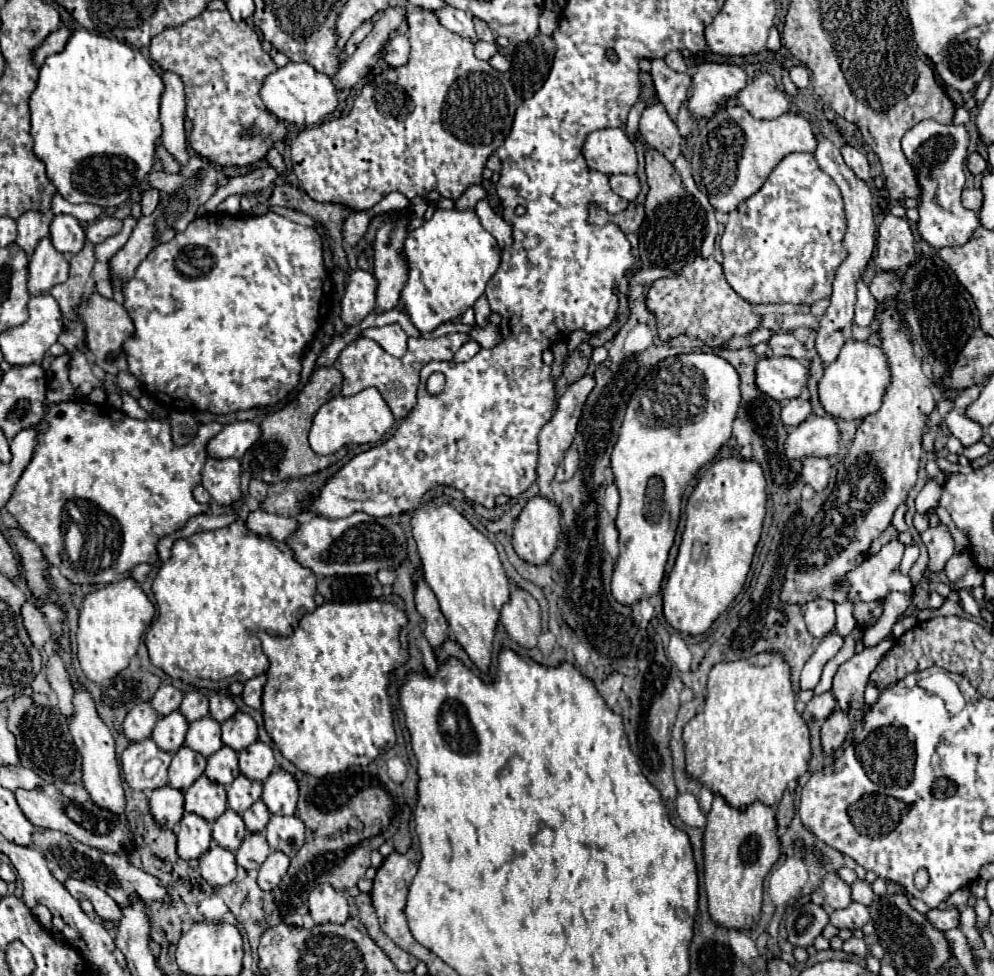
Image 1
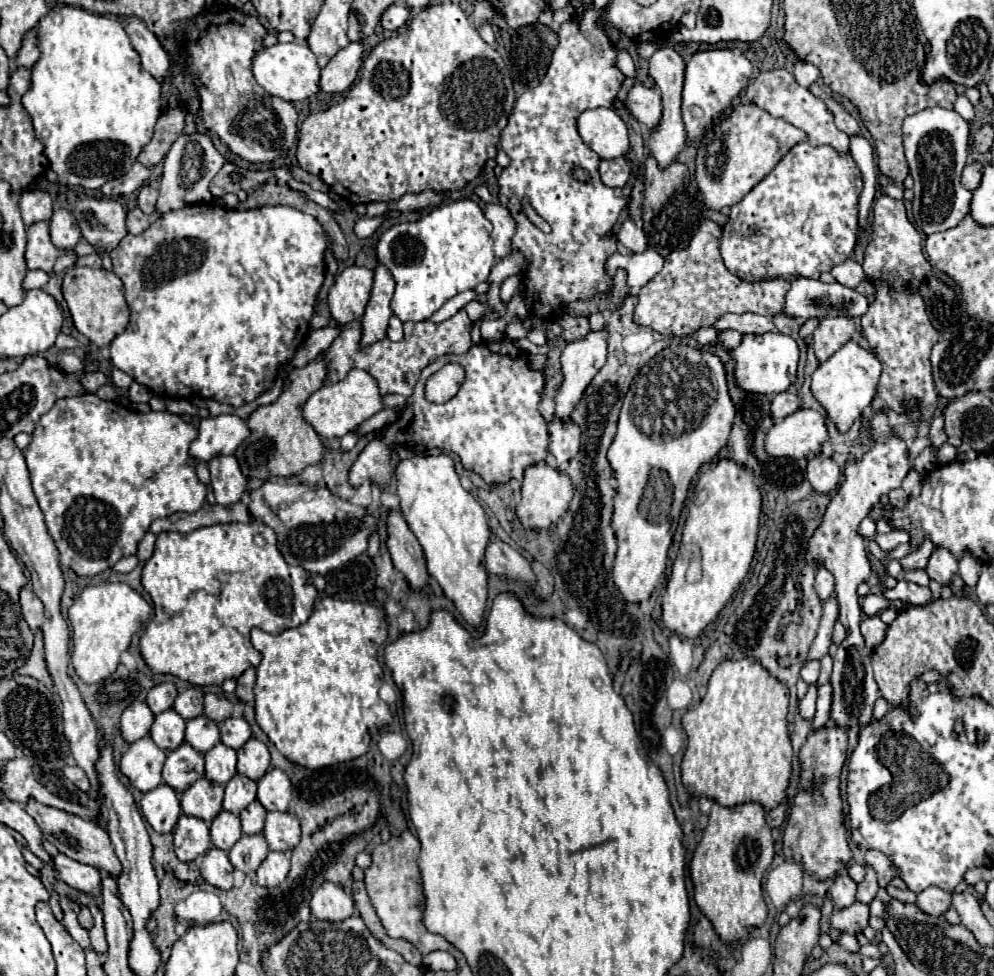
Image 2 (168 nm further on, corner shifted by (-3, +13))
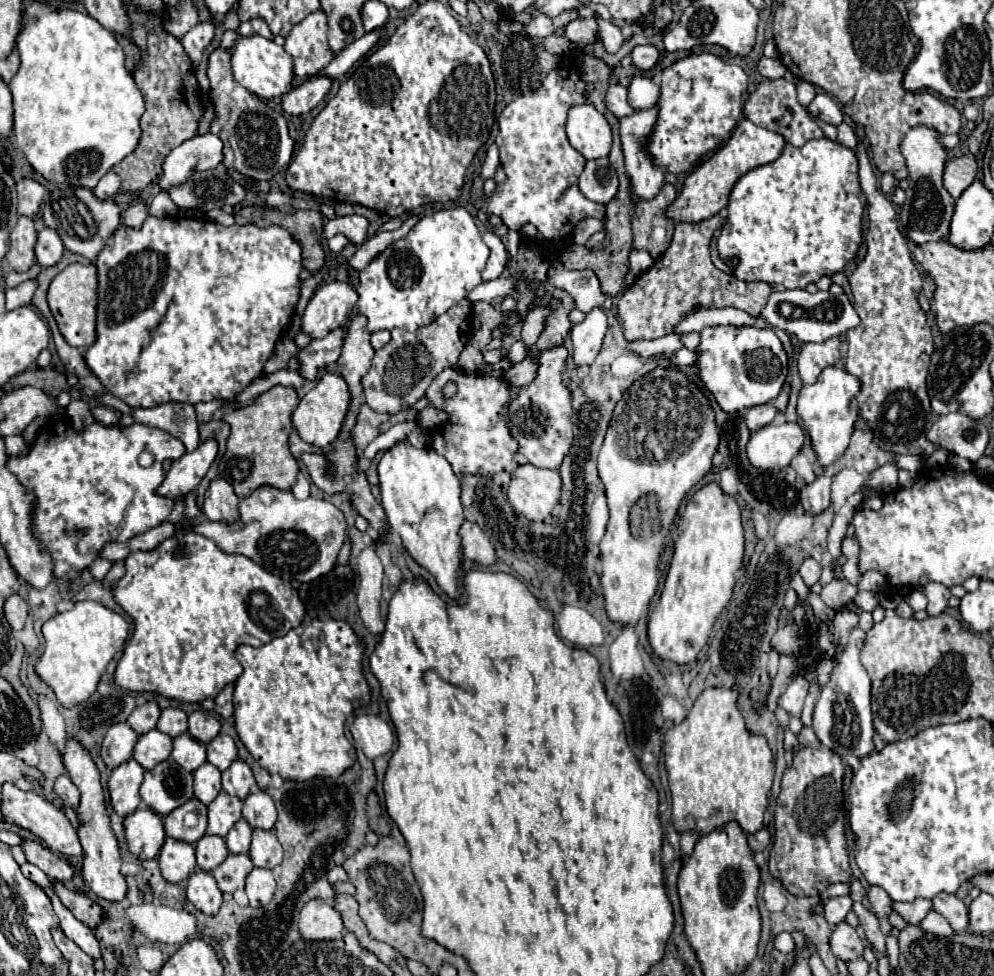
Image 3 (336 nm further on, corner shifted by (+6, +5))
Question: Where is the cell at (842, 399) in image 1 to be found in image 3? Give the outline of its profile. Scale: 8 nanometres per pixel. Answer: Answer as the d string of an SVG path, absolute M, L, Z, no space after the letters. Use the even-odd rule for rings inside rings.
M841 364L827 366L815 384L807 384L799 392L799 402L797 402L797 414L803 420L803 428L807 430L813 450L819 456L819 464L827 466L833 460L837 460L851 438L853 424L859 416L859 406L857 406L857 394L861 390L861 380L853 374L849 374Z

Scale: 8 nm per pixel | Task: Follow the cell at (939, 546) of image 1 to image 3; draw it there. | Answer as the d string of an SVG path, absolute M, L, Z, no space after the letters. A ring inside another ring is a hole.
M927 582L927 584L923 584L921 590L923 590L923 594L929 600L929 606L927 606L929 616L937 616L937 614L941 614L947 608L947 600L949 600L951 592L949 592L949 588L945 584Z

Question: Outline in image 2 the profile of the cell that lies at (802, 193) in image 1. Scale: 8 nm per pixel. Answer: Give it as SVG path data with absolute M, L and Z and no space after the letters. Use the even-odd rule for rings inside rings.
M808 142L796 144L768 176L764 176L738 204L732 206L730 220L724 226L720 242L726 268L748 282L772 278L784 278L790 282L796 278L816 280L822 272L830 272L854 252L858 240L858 198L862 186L862 174L850 154L840 156L834 148L812 148Z

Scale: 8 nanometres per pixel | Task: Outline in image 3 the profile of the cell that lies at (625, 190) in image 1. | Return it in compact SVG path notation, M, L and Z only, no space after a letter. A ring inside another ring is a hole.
M609 158L589 160L585 164L583 174L579 176L581 192L593 202L607 204L615 196L617 186L619 186L617 174L615 174L615 168L611 166Z

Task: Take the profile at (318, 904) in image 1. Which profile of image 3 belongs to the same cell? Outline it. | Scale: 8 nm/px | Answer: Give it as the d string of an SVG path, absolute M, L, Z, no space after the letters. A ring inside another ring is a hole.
M313 898L301 910L299 930L305 940L339 940L343 936L341 914L321 898Z

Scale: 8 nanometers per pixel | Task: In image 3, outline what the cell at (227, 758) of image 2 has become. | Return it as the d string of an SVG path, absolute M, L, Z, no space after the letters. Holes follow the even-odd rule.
M205 762L195 770L195 798L203 804L209 804L215 800L215 796L221 792L221 772L211 762Z

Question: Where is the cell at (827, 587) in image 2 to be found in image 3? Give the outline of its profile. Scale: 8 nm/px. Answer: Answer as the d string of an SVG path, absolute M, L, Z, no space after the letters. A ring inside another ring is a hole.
M807 558L801 566L801 578L807 586L813 586L819 582L819 576L821 576L821 566L813 560L813 558Z

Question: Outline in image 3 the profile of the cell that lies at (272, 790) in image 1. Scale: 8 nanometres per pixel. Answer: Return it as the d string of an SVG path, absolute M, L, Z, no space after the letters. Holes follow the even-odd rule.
M251 792L243 802L243 818L251 824L251 828L267 828L271 830L277 822L277 808L273 798L263 792Z

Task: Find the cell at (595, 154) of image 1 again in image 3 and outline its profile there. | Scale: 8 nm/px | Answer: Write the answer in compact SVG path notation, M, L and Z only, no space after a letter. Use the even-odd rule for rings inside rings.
M591 104L573 106L567 116L567 138L587 160L607 158L611 150L611 126Z

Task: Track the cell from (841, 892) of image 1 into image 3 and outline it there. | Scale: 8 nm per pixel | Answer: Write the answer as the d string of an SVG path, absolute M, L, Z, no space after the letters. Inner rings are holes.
M837 896L837 898L829 898L825 902L825 918L831 926L839 924L845 920L847 912L853 908L853 900L851 896Z

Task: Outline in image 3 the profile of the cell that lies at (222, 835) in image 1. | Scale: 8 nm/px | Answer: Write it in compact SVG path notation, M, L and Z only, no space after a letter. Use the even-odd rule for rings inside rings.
M205 834L197 844L195 844L195 852L197 852L197 864L201 870L215 870L229 854L227 844L221 836L211 836Z

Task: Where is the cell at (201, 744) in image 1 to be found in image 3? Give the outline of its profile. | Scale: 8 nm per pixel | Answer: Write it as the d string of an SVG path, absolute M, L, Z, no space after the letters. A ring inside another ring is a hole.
M185 732L173 740L171 756L179 766L187 768L189 772L197 770L201 764L207 762L205 744L201 740L195 740L189 732Z

